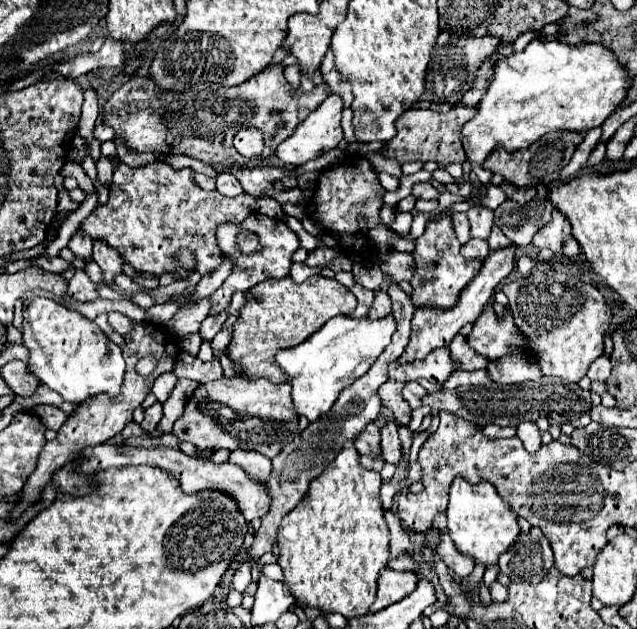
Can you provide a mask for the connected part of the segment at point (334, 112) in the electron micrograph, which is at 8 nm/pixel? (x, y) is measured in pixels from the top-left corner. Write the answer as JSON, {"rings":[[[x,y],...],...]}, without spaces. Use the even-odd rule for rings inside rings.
{"rings":[[[335,94],[327,96],[297,128],[295,132],[283,140],[279,146],[277,146],[277,156],[283,164],[291,164],[291,166],[301,166],[333,148],[337,148],[337,144],[341,142],[343,138],[343,130],[341,130],[341,110],[343,110],[343,100]]]}

